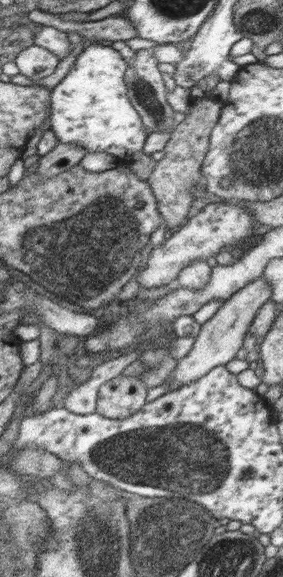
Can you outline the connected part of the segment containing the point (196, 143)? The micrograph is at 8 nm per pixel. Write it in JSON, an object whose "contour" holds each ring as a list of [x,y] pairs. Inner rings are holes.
{"contour":[[[211,94],[193,99],[185,119],[176,126],[163,150],[166,156],[156,164],[152,175],[146,181],[154,193],[160,217],[166,222],[168,233],[174,233],[185,223],[188,216],[194,213],[191,194],[198,181],[202,180],[201,167],[208,152],[211,131],[220,118],[223,105],[224,103]]]}

